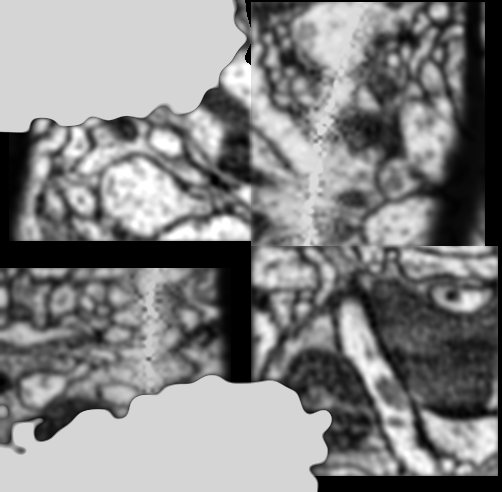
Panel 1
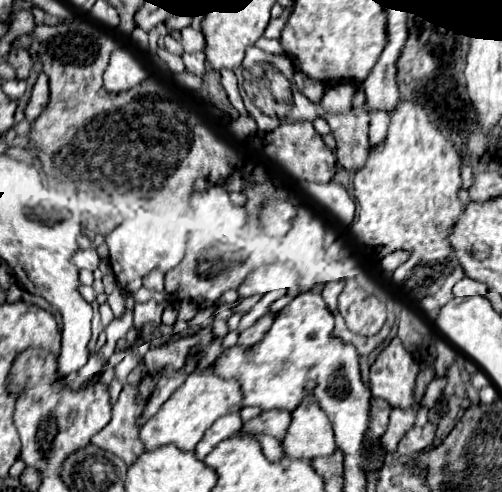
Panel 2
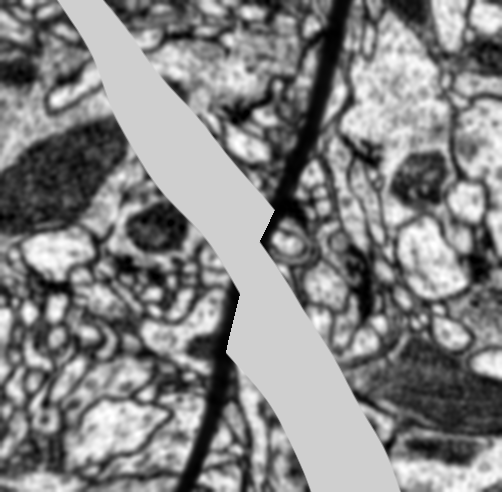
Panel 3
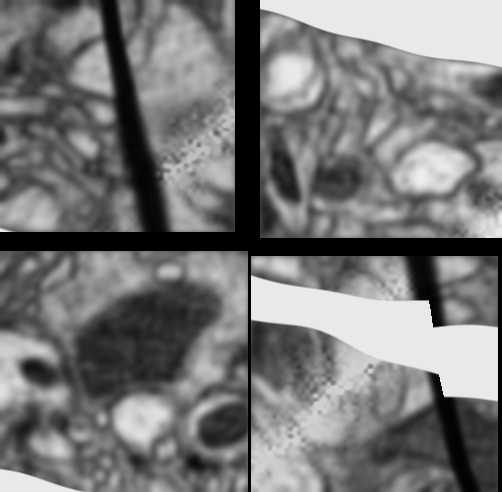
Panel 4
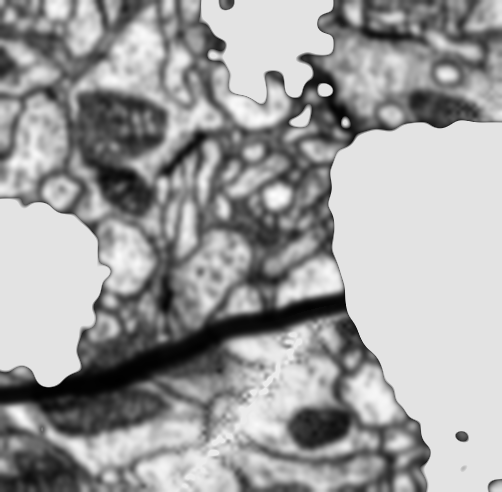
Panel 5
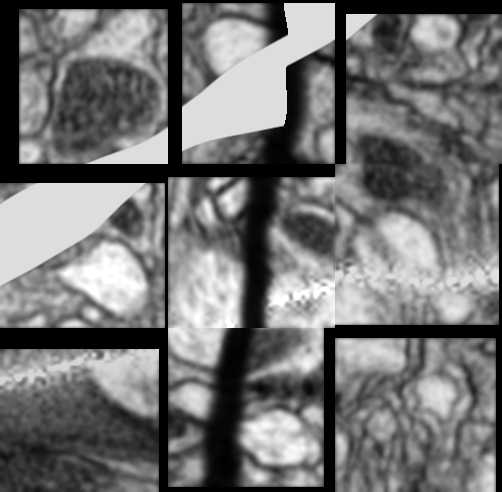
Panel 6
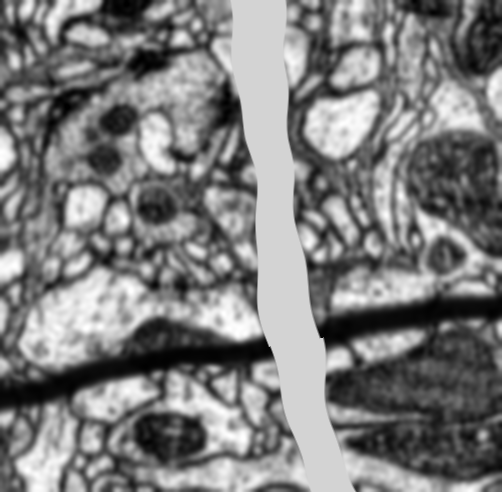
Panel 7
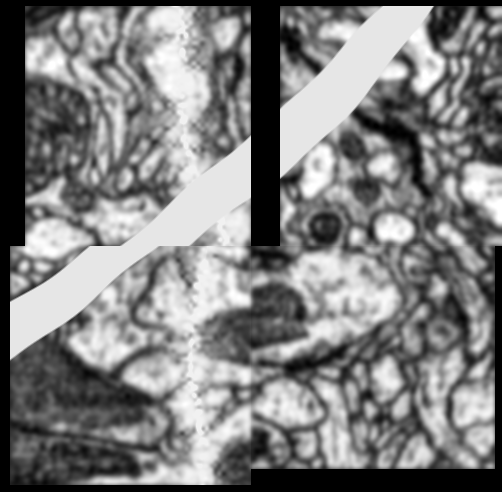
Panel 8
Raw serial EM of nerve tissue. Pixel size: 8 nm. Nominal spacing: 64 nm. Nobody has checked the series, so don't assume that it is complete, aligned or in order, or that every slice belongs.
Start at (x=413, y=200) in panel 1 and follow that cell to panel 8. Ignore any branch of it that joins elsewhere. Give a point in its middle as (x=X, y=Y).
(x=292, y=405)

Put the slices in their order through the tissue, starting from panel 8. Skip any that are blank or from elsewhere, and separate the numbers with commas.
8, 7, 6, 5, 4, 3, 2, 1

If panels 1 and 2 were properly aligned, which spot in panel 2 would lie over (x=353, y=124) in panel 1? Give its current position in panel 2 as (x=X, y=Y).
(x=155, y=366)

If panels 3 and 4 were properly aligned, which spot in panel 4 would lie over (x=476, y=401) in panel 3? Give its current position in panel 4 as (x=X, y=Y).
(x=490, y=454)

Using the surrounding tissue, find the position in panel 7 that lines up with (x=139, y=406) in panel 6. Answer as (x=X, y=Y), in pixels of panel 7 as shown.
(x=371, y=352)

